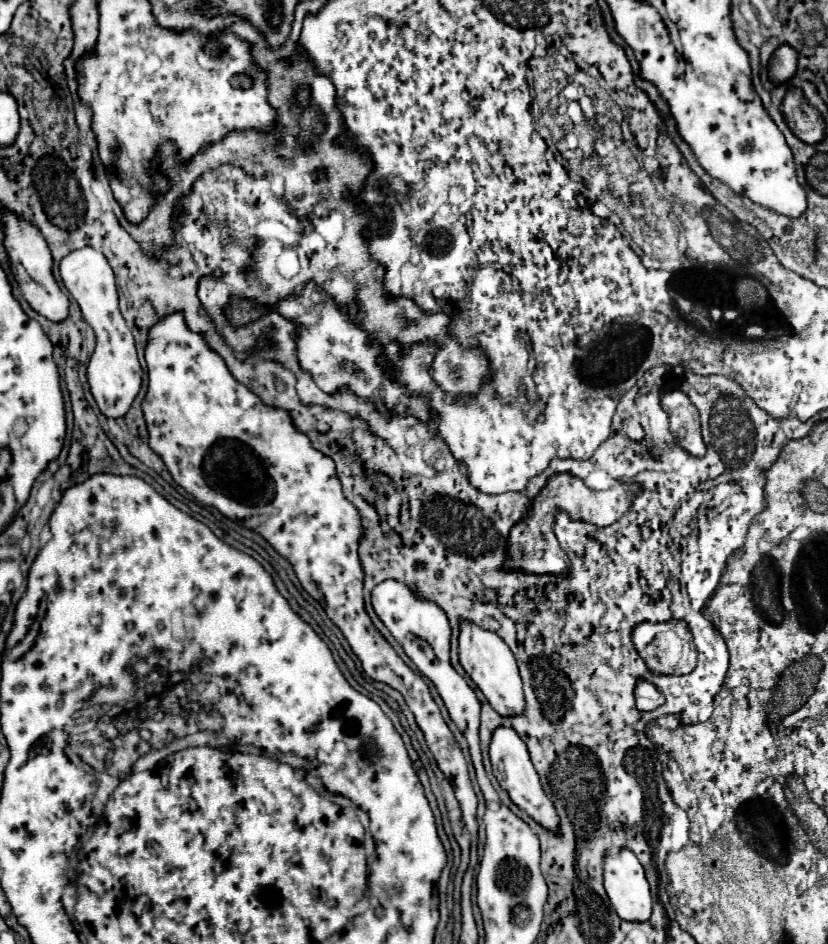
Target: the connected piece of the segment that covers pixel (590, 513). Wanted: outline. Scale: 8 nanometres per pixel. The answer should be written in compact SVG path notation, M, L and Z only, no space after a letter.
M572 474L550 476L542 492L534 498L526 516L512 526L510 536L508 536L508 556L504 560L504 568L532 572L532 574L562 576L564 572L568 572L568 564L560 564L556 562L556 554L548 554L548 552L556 552L556 536L552 532L554 522L556 522L556 510L568 512L570 520L584 520L596 526L610 526L630 510L636 492L640 492L640 484L620 482L608 490L596 492L584 486L584 482Z

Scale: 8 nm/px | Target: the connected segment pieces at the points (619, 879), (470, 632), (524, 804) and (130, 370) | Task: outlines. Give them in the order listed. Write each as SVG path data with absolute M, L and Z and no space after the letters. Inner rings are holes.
M630 850L604 862L604 888L622 920L646 922L652 914L650 886L644 868Z
M462 622L460 664L500 716L516 716L524 712L524 692L522 692L522 680L518 674L516 658L512 656L512 650L506 646L506 642L500 640L500 636L482 630L472 622Z
M504 726L496 728L496 732L492 736L492 744L490 744L490 760L492 760L494 776L500 782L500 786L508 792L510 800L520 810L524 810L530 818L534 818L542 828L546 828L548 832L560 832L560 818L556 814L556 808L540 786L540 778L538 778L538 774L530 762L526 744L522 742L522 738L512 728L504 728Z
M86 246L60 260L60 278L66 290L80 302L82 316L96 334L96 350L88 362L88 384L92 396L106 418L120 418L128 412L140 390L142 366L136 356L134 336L118 308L115 274L101 252Z

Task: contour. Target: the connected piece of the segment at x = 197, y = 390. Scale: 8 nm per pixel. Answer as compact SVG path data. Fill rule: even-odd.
M172 312L160 318L150 328L148 344L146 344L146 364L148 364L150 384L142 402L142 412L148 424L150 448L164 460L174 482L180 484L186 492L190 492L198 502L206 506L214 506L224 516L232 520L242 520L246 522L248 528L262 534L272 544L272 548L292 564L302 588L308 590L308 594L314 596L324 606L330 620L348 638L352 650L362 660L364 672L372 680L390 684L404 696L408 708L414 712L416 722L426 736L426 744L430 752L434 754L438 768L454 786L456 798L462 808L462 818L472 836L472 844L476 844L478 840L476 794L468 776L468 764L464 760L464 754L454 734L446 726L440 714L440 708L432 700L428 684L422 680L422 676L414 674L404 664L404 660L396 654L396 650L376 630L376 626L372 624L364 608L364 594L362 594L364 570L358 558L358 544L360 544L360 538L364 536L362 516L358 508L350 500L346 500L338 474L336 474L334 460L318 452L310 444L308 436L294 426L288 410L262 404L258 394L254 394L250 388L240 384L228 370L222 356L214 352L198 332L192 332L188 328L182 312ZM214 444L216 444L216 458L214 456L210 458Z

